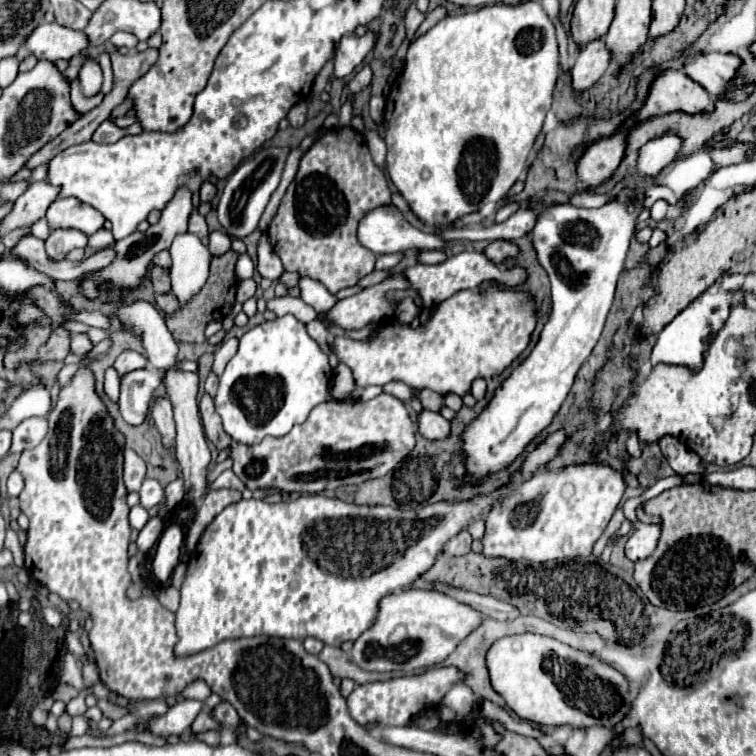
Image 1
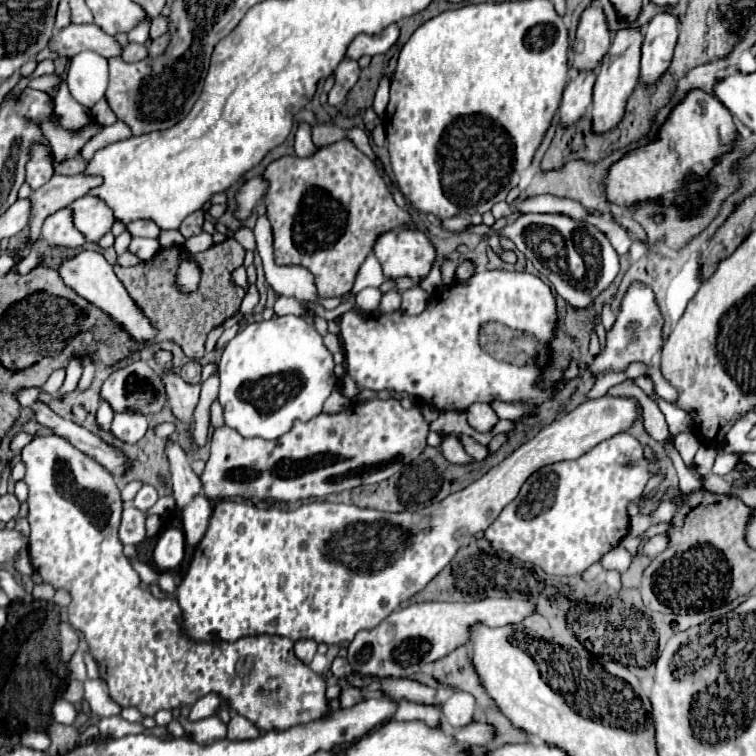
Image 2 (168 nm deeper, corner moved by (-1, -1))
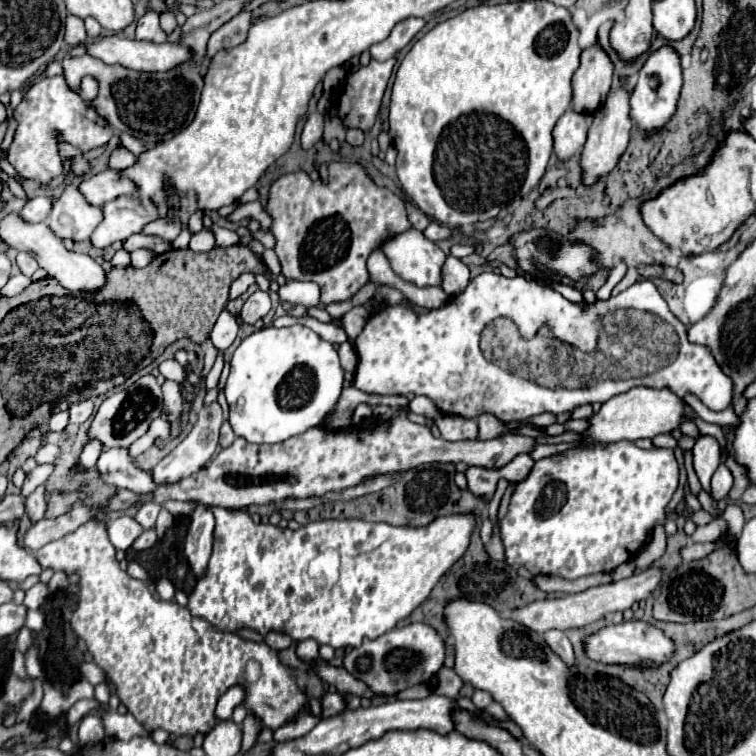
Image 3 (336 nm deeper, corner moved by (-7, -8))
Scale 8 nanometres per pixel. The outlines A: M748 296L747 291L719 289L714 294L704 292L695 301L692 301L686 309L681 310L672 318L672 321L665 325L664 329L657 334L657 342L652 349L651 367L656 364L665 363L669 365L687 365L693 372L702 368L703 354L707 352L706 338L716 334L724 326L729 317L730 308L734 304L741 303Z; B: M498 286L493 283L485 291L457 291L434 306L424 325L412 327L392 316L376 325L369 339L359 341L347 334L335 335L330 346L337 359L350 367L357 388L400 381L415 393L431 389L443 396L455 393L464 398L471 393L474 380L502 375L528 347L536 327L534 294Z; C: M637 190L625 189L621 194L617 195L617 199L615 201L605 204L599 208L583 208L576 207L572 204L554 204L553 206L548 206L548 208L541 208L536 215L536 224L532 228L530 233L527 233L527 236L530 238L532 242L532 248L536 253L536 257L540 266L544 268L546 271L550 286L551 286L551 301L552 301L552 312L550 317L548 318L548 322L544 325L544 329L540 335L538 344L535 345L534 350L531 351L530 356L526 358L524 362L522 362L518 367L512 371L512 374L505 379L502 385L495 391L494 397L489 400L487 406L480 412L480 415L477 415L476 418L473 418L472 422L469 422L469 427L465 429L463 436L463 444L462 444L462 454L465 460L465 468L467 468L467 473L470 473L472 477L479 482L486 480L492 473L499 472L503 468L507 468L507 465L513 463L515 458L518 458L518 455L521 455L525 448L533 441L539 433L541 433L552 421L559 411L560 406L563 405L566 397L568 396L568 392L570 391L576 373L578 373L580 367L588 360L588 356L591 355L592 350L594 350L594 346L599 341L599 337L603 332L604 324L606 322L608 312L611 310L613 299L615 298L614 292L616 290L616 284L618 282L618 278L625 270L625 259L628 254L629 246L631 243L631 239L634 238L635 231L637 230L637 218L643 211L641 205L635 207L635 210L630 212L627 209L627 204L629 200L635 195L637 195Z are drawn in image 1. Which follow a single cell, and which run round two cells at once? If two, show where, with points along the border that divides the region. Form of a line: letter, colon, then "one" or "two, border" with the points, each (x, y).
A: one
B: one
C: one

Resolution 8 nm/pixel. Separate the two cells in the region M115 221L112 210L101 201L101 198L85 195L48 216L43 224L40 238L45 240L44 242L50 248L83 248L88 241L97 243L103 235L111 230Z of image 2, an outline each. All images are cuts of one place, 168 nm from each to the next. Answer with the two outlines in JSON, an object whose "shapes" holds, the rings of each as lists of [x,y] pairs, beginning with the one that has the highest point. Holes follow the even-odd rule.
{"shapes":[[[[82,196],[66,207],[71,210],[75,228],[92,243],[107,234],[116,221],[112,210],[96,196]]],[[[65,207],[57,210],[46,218],[41,230],[41,236],[50,248],[83,248],[88,242],[85,236],[75,228],[71,210]]]]}

